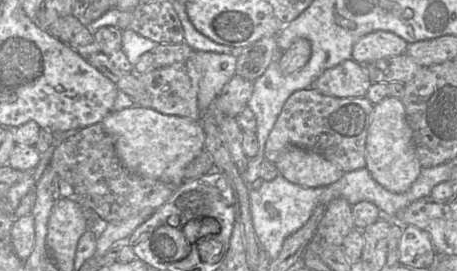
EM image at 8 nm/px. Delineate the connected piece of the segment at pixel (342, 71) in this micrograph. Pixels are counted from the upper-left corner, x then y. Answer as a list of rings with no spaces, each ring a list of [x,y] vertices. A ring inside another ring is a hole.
[[[348,59],[325,70],[309,88],[326,96],[347,98],[366,96],[371,85],[365,65]]]

